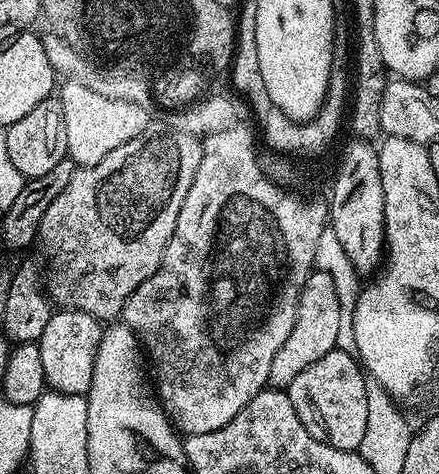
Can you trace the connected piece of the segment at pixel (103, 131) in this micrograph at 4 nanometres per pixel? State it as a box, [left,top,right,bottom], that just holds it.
[60,81,152,167]

